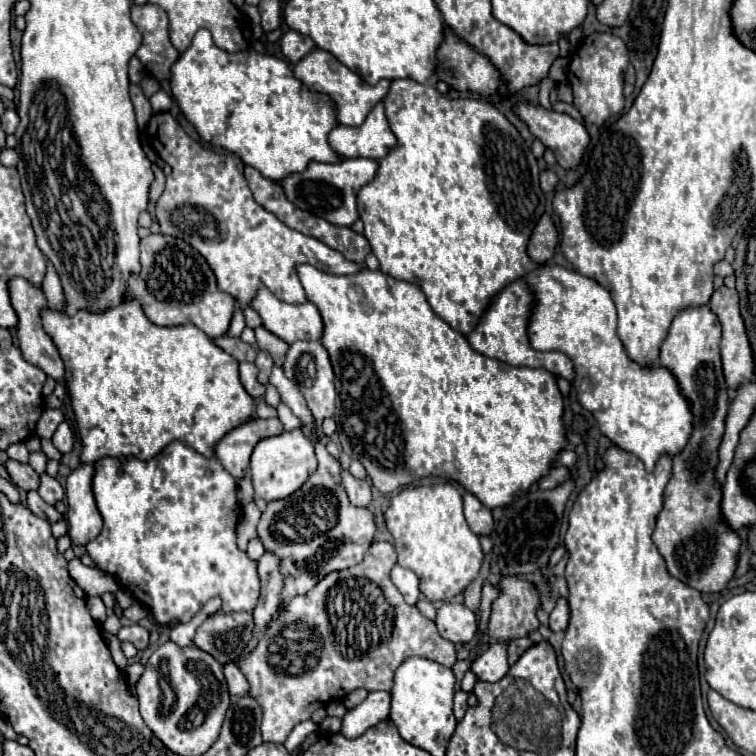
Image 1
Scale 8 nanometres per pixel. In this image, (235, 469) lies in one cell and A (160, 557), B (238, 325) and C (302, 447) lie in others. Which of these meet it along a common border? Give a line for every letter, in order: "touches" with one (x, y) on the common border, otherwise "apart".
A: touches (225, 468)
B: apart
C: touches (257, 443)

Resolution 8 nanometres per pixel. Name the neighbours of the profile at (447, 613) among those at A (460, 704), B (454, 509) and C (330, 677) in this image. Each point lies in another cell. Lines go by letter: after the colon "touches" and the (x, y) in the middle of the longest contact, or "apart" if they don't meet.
A: apart
B: touches (445, 601)
C: touches (441, 635)

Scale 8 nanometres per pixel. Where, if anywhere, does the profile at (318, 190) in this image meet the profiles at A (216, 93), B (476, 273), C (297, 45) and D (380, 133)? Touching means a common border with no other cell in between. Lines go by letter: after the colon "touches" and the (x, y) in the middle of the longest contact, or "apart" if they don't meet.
A: touches (307, 166)
B: touches (364, 185)
C: apart
D: touches (358, 157)

